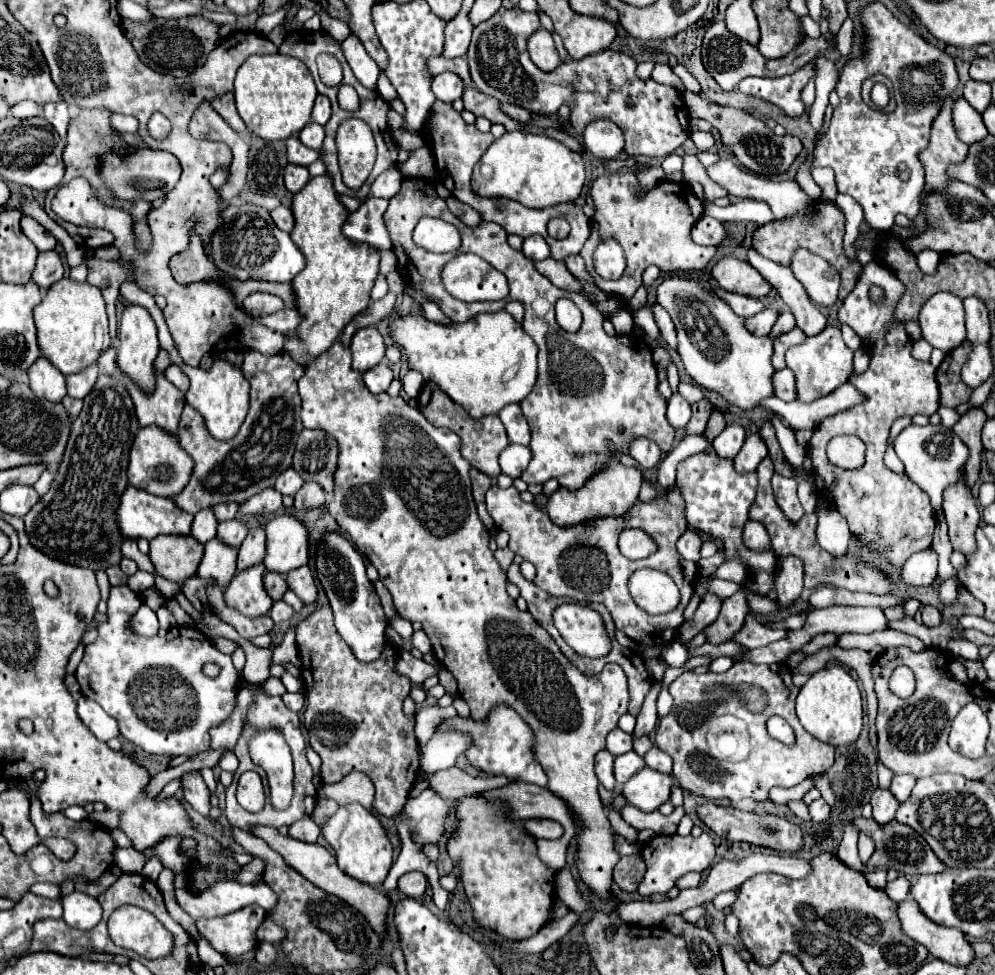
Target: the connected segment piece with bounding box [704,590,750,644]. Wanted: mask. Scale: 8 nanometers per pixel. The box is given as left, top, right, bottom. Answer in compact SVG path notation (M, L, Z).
M738 590L736 594L726 598L722 602L722 610L720 610L720 616L716 618L716 622L704 630L708 636L708 642L722 644L722 642L732 640L734 632L738 632L740 626L744 624L748 610L750 608L748 608L748 600L746 600L744 590Z

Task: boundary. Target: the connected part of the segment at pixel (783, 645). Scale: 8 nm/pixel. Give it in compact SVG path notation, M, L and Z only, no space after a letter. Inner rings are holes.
M830 606L828 610L826 608L812 608L808 613L808 618L804 622L804 626L800 630L788 630L788 636L784 640L778 640L776 644L776 656L780 656L782 660L776 662L776 664L782 664L790 652L796 652L800 650L804 644L808 644L816 634L822 634L822 632L834 632L834 634L846 634L846 632L862 632L862 634L872 634L872 632L878 632L878 630L884 630L886 628L886 622L884 620L884 614L880 608L868 608L868 606Z

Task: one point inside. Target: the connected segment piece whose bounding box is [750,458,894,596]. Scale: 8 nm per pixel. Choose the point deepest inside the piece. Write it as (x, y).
(851, 572)

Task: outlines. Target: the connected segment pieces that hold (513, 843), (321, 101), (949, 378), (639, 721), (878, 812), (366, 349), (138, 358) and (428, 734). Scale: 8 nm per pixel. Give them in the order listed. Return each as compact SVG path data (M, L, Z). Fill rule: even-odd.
M466 794L458 800L458 828L448 838L446 850L448 856L460 864L460 882L468 896L474 920L482 928L504 938L524 940L538 934L550 920L548 912L556 902L556 870L548 868L538 858L536 838L532 838L512 818L512 824L508 824L490 802L500 800L486 800L478 794Z
M318 96L314 110L312 110L312 120L324 126L328 122L328 118L330 118L330 100L326 96Z
M966 340L958 348L946 354L942 364L938 366L936 380L940 388L940 406L956 408L958 404L968 402L970 392L968 388L964 388L964 382L960 380L960 368L964 360L968 359L970 350L971 344Z
M652 682L650 692L648 692L646 698L644 698L642 710L640 710L640 714L636 716L636 734L640 734L640 736L650 734L650 732L656 728L656 722L658 722L656 698L658 698L660 690L662 690L662 682Z
M876 788L870 798L870 804L874 808L874 820L878 824L888 824L896 816L896 810L900 806L900 802L888 788Z
M374 326L362 328L354 334L350 352L352 352L352 368L358 372L366 372L384 360L384 338Z
M128 304L122 312L122 320L120 320L120 328L118 328L118 336L120 336L120 344L118 344L118 368L132 378L136 384L140 384L140 388L144 390L152 390L154 388L154 358L158 354L160 342L156 336L156 324L150 316L150 312L144 306L138 304Z
M432 704L432 706L422 706L418 712L416 712L416 736L418 738L432 738L432 734L436 732L436 726L442 722L442 720L448 720L456 716L456 709L453 705L448 708L442 708L438 704Z

